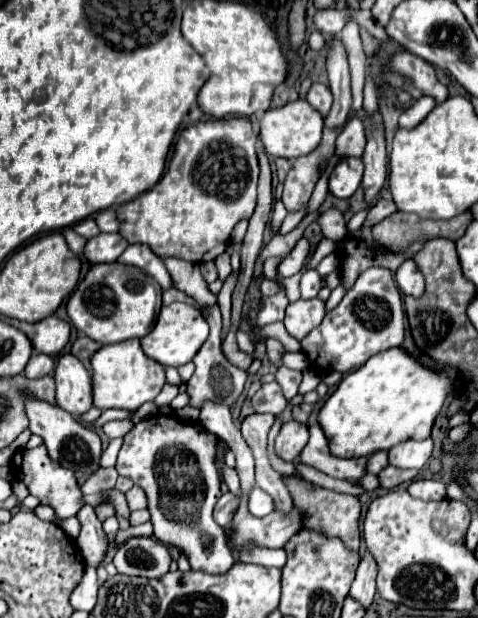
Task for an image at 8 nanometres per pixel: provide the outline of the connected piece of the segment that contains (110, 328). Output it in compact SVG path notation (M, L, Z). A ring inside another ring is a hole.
M123 263L93 265L67 301L67 313L71 323L101 345L111 345L133 337L145 337L157 321L159 309L159 283L145 271Z

